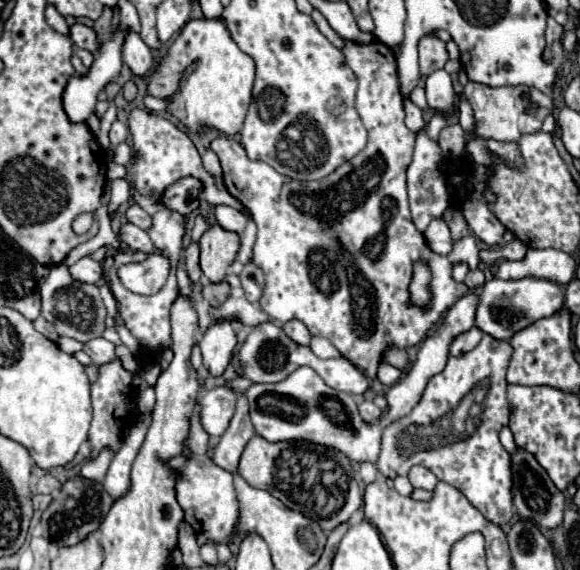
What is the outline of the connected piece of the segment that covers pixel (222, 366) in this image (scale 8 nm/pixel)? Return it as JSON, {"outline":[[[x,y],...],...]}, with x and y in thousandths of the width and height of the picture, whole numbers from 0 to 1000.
{"outline":[[[374,563],[367,567],[350,595],[343,598],[343,612],[350,619],[350,640],[357,651],[374,661],[391,647],[402,612],[409,609],[409,588],[419,577],[412,563]]]}

